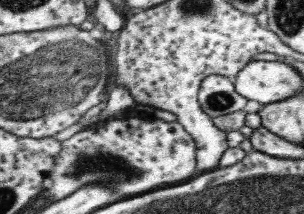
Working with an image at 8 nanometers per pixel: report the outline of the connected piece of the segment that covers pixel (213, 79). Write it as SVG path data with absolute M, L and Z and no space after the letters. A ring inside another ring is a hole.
M217 74L203 79L198 100L200 108L212 118L239 111L246 102L246 99L234 90L232 79Z

